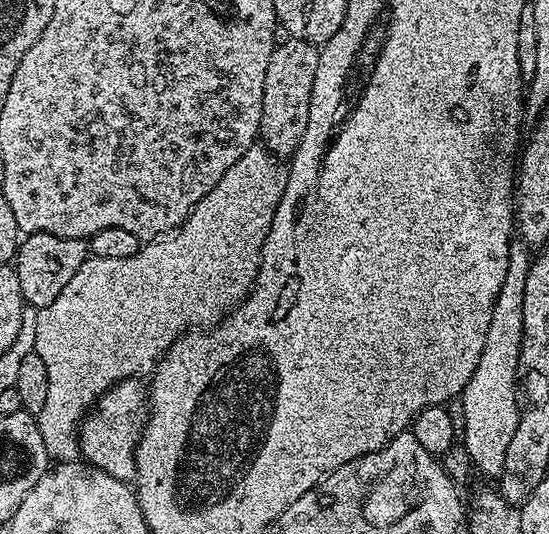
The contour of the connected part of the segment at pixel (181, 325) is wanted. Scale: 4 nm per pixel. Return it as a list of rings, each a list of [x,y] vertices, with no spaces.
[[[262,146],[245,150],[245,154],[241,154],[241,158],[237,158],[237,162],[233,162],[233,166],[229,166],[229,170],[225,170],[221,182],[217,182],[217,186],[213,186],[213,190],[209,190],[209,194],[205,194],[205,198],[201,198],[201,202],[197,202],[197,206],[193,206],[193,210],[188,214],[186,222],[179,225],[176,231],[164,235],[162,238],[156,238],[144,243],[137,250],[137,254],[133,254],[133,258],[97,258],[91,256],[81,266],[81,270],[77,270],[77,274],[73,274],[73,278],[69,278],[65,290],[61,290],[61,294],[57,294],[57,298],[53,298],[53,302],[49,302],[49,306],[35,312],[34,352],[39,355],[41,362],[45,362],[45,371],[49,374],[49,391],[45,397],[45,406],[41,406],[37,419],[41,437],[44,438],[45,450],[52,461],[75,462],[80,459],[77,425],[82,421],[85,413],[94,405],[95,401],[100,396],[104,396],[115,383],[119,380],[129,380],[143,374],[139,372],[150,373],[158,364],[159,359],[169,350],[169,346],[173,346],[173,342],[179,339],[180,336],[192,330],[206,330],[218,324],[228,312],[238,308],[239,303],[246,298],[259,273],[261,250],[265,246],[265,238],[269,234],[273,214],[277,214],[277,206],[281,202],[283,191],[287,185],[287,168],[278,163],[282,164],[275,153],[267,151]]]

